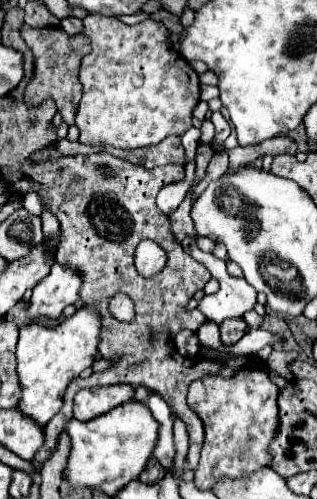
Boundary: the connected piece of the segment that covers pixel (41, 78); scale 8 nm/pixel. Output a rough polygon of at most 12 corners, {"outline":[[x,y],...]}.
{"outline":[[22,26],[36,70],[26,104],[52,98],[66,124],[82,98],[86,34]]}

